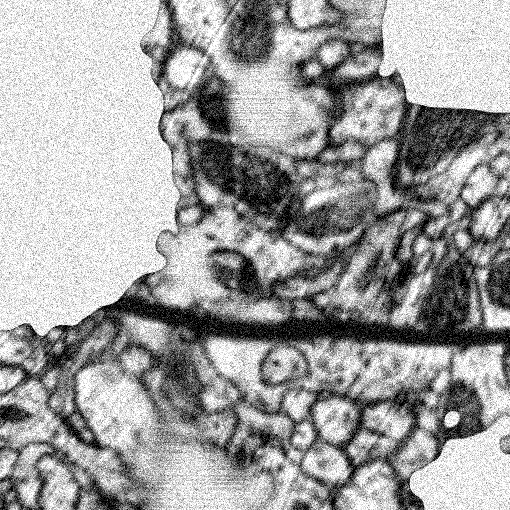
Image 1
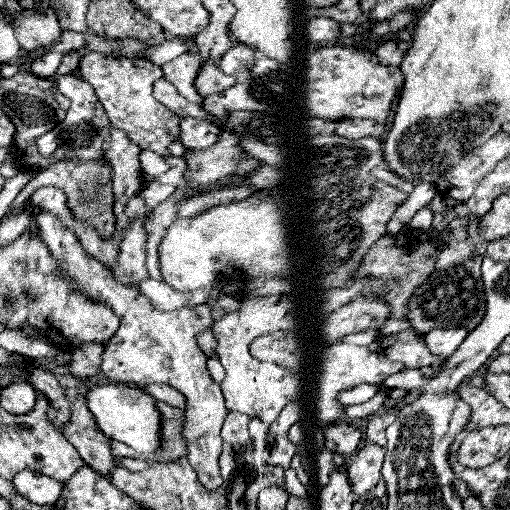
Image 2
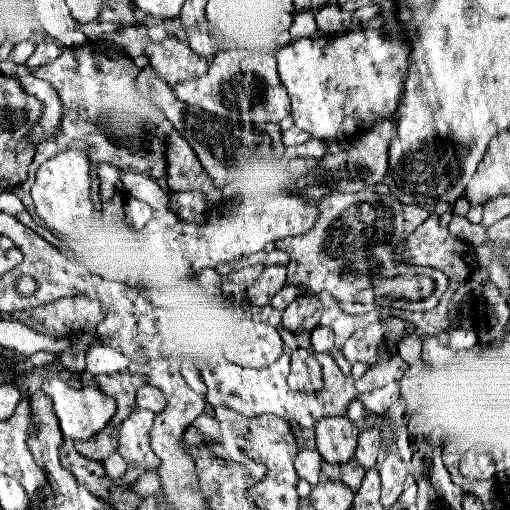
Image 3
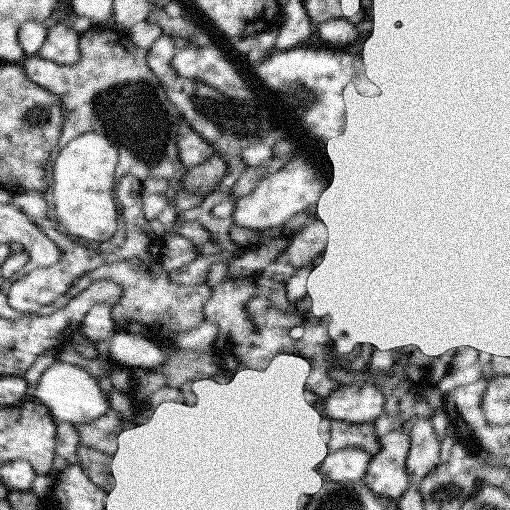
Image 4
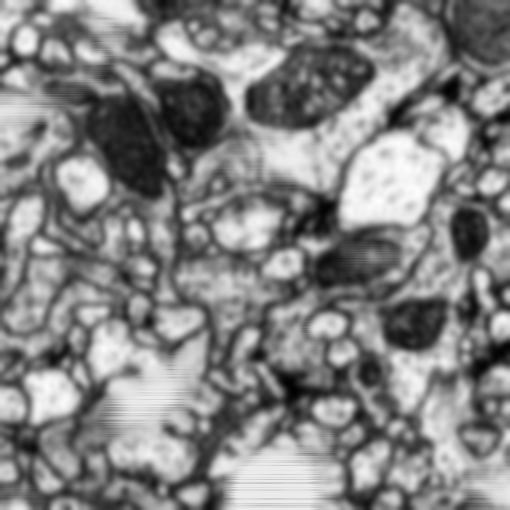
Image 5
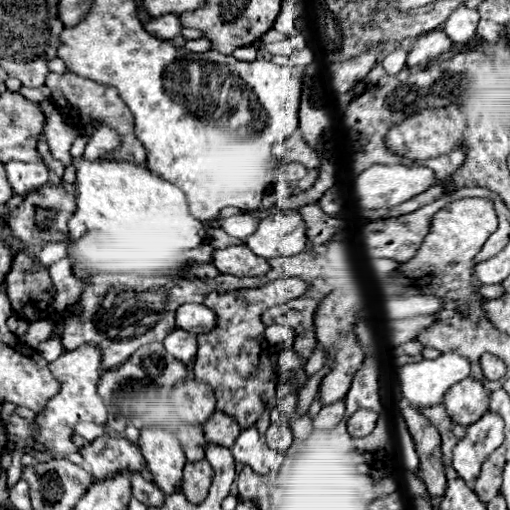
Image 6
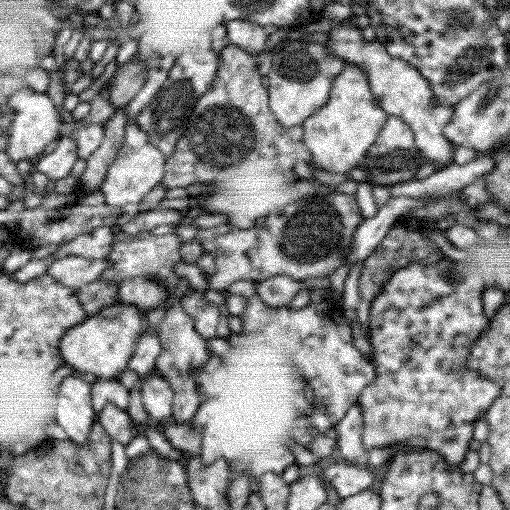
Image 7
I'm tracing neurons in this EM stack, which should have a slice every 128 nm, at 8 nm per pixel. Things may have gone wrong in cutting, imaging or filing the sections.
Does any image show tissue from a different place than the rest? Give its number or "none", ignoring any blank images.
7

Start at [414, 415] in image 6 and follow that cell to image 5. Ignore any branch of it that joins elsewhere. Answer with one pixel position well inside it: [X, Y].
[54, 441]

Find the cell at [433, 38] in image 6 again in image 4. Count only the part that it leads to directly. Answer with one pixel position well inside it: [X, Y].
[62, 46]

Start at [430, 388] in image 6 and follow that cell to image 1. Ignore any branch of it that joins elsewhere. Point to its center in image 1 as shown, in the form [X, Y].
[119, 409]

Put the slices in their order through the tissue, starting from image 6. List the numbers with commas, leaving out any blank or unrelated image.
6, 5, 4, 3, 2, 1

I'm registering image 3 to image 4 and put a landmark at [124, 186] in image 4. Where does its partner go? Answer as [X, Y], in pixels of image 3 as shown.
[111, 195]

